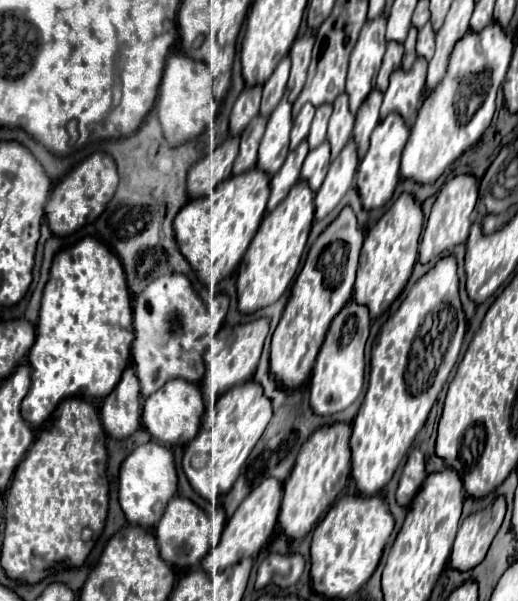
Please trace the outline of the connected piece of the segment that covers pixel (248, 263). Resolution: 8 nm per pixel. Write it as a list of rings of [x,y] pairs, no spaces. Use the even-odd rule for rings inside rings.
[[[304,181],[296,183],[296,187],[292,187],[292,191],[288,193],[288,199],[284,199],[280,207],[276,207],[262,219],[238,269],[236,287],[238,287],[238,309],[242,313],[250,313],[260,307],[276,303],[280,295],[286,291],[286,287],[292,283],[312,227],[312,219],[314,219],[314,193]]]

